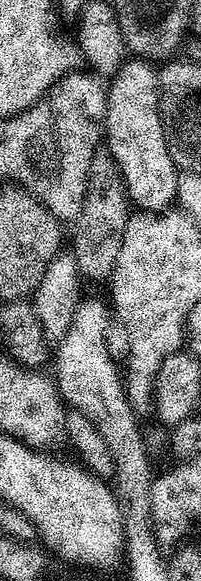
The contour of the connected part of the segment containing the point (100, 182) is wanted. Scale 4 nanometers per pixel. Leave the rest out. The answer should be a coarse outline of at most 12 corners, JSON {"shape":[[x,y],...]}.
{"shape":[[98,153],[71,252],[112,279],[131,221],[117,163]]}

